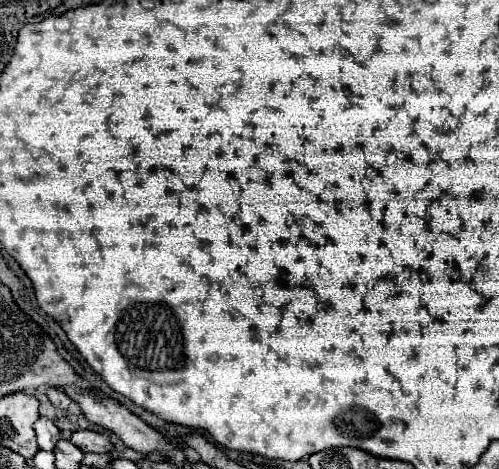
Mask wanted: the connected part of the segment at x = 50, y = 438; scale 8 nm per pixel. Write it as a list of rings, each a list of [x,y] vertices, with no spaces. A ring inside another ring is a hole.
[[[39,418],[35,422],[35,432],[37,432],[37,442],[39,442],[39,448],[41,450],[53,450],[57,440],[61,438],[61,432],[59,428],[49,420],[49,418]]]

